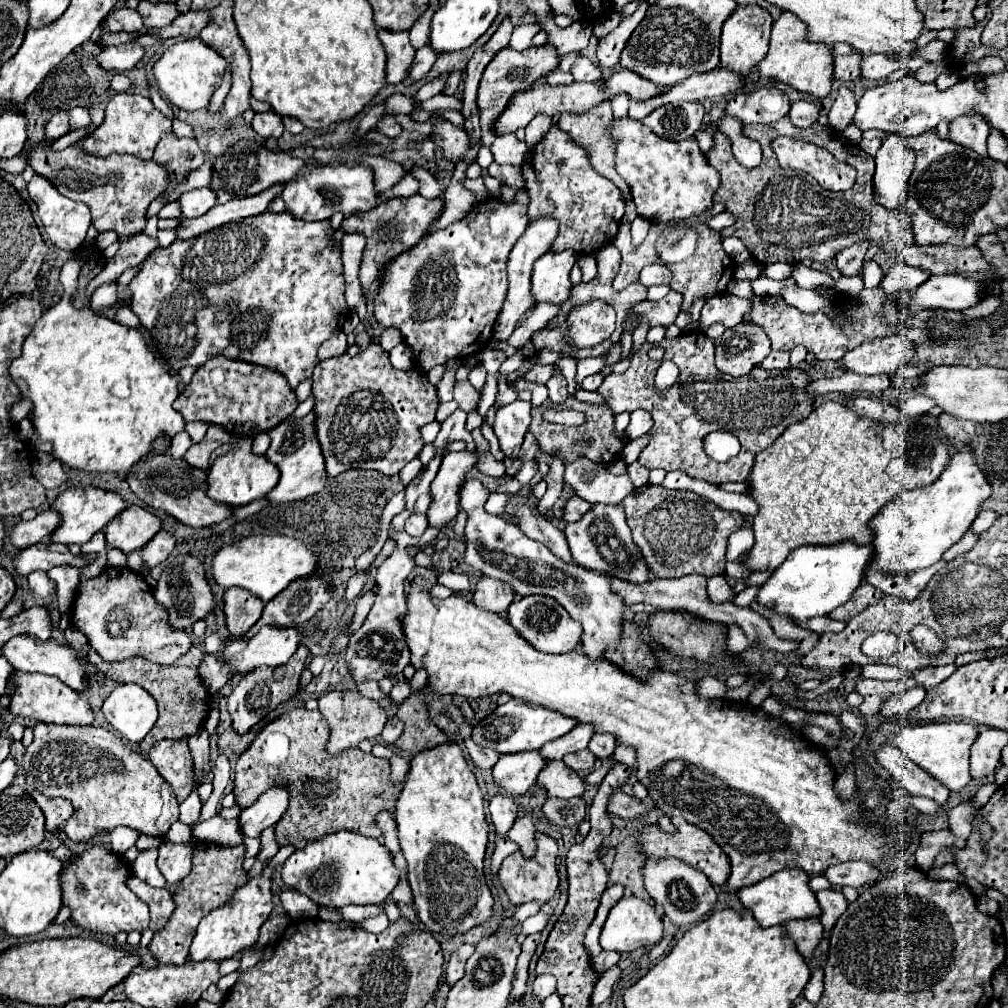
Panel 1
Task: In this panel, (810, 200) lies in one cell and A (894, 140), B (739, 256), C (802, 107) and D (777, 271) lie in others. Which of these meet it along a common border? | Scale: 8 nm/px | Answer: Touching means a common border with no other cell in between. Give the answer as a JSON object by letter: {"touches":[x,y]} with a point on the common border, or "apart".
{"A":{"touches":[872,180]},"B":{"touches":[742,243]},"C":{"touches":[798,126]},"D":{"touches":[779,261]}}

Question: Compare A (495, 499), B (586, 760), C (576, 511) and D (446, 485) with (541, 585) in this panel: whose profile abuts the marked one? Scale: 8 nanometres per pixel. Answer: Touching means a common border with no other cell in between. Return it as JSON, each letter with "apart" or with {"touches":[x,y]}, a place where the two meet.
{"A":{"touches":[486,505]},"B":"apart","C":"apart","D":{"touches":[457,492]}}

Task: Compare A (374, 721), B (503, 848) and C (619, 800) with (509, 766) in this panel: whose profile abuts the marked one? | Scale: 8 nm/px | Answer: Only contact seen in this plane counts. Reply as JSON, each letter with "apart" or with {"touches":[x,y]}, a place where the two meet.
{"A":"apart","B":"apart","C":"apart"}

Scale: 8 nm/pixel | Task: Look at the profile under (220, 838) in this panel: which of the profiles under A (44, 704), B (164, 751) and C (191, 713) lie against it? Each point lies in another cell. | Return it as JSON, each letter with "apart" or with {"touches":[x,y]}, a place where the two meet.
{"A":"apart","B":"apart","C":"apart"}

